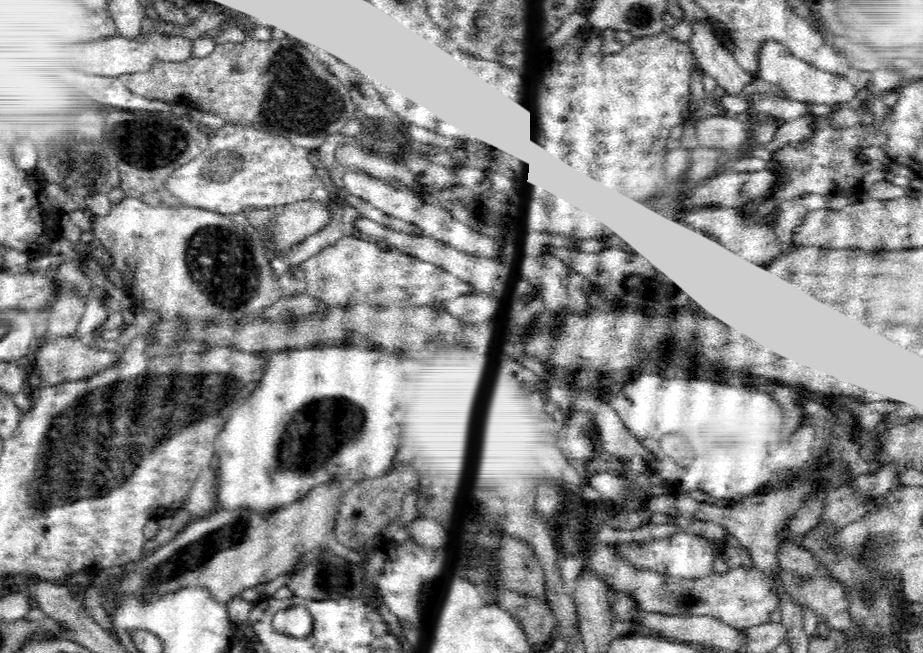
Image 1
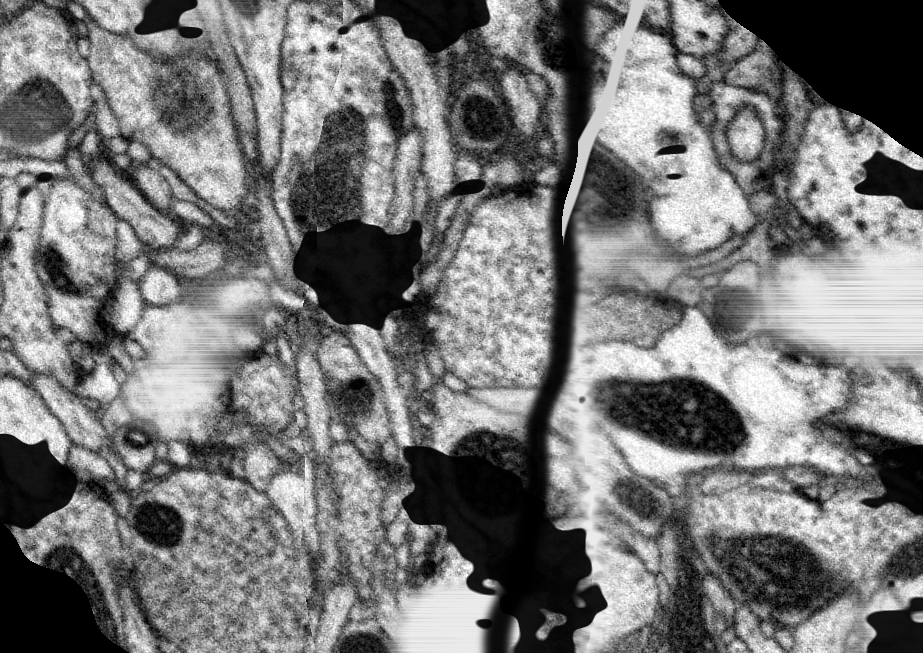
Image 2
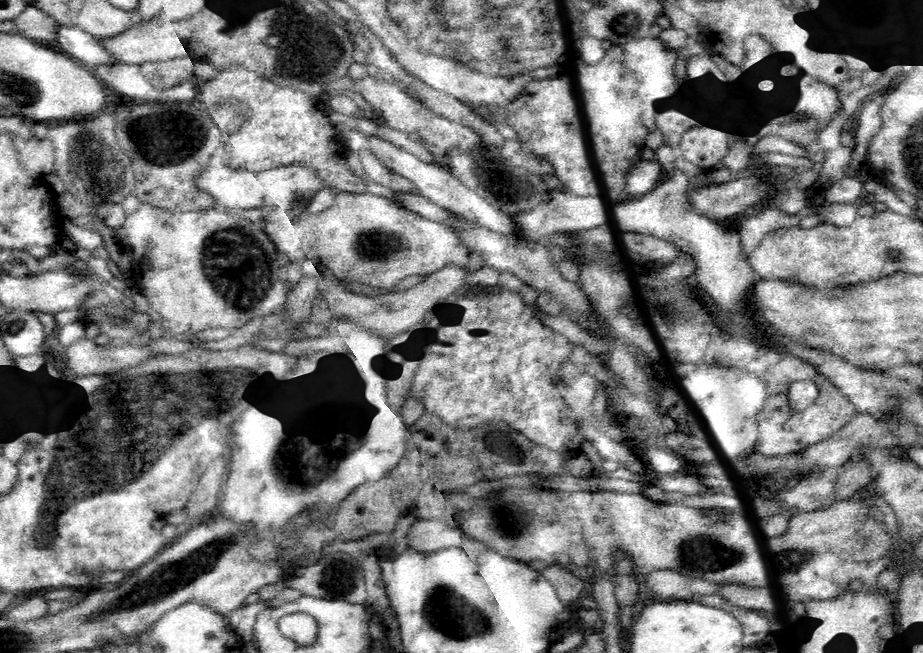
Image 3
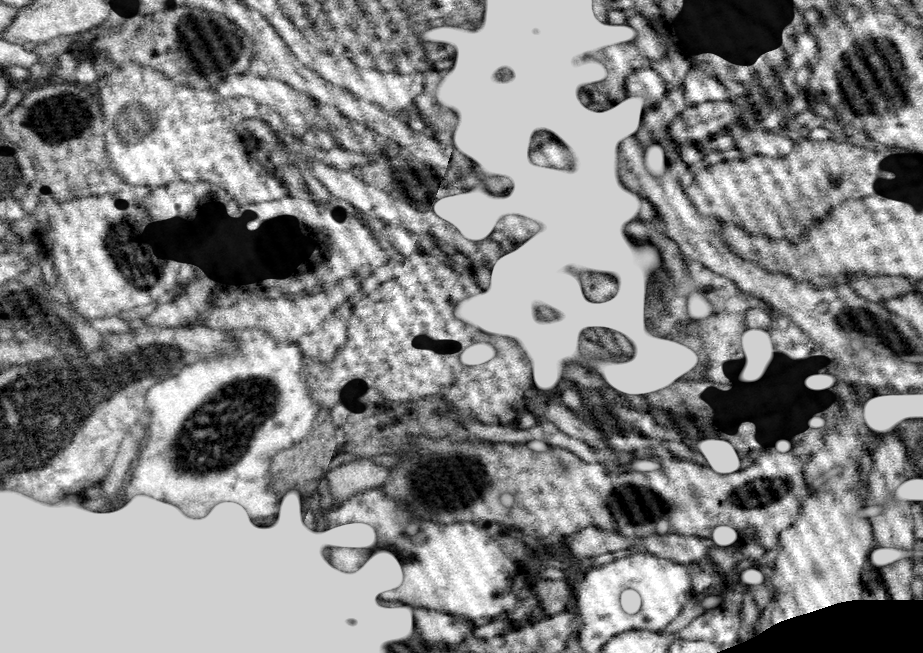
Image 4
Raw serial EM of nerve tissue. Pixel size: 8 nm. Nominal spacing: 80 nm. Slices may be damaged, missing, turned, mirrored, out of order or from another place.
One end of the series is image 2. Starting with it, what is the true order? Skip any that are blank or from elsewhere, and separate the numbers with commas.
2, 4, 3, 1

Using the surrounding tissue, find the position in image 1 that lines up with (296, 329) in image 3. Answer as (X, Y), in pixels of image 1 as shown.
(283, 330)

